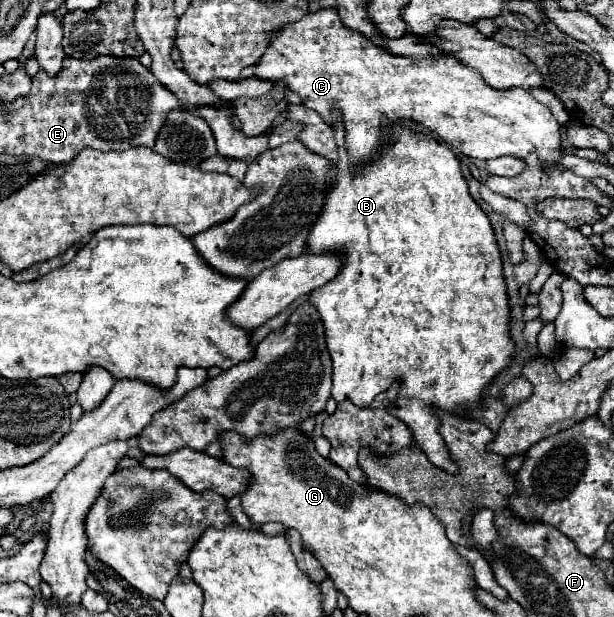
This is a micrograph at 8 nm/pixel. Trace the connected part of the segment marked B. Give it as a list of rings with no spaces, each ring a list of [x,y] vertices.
[[[404,129],[400,141],[394,141],[394,145],[382,147],[378,161],[360,167],[360,171],[356,175],[352,175],[348,165],[338,163],[338,181],[326,193],[326,205],[322,209],[322,215],[318,217],[314,229],[308,235],[308,251],[310,253],[338,251],[344,255],[342,271],[332,281],[328,281],[326,285],[322,285],[320,289],[316,289],[310,295],[310,303],[318,309],[320,317],[324,321],[324,327],[326,327],[326,345],[328,345],[328,353],[330,353],[332,365],[334,365],[334,369],[332,369],[332,383],[334,383],[332,397],[338,403],[344,399],[350,399],[356,407],[362,409],[362,407],[368,407],[378,393],[388,391],[394,381],[400,381],[398,399],[396,399],[394,408],[387,405],[388,410],[394,414],[396,419],[406,423],[406,427],[412,431],[416,445],[426,453],[426,457],[430,459],[432,465],[436,465],[438,469],[444,469],[446,473],[458,473],[458,465],[452,461],[448,447],[446,447],[442,435],[438,433],[440,419],[434,413],[434,409],[458,413],[458,409],[466,411],[466,409],[480,407],[482,405],[482,391],[494,381],[494,377],[498,373],[502,373],[512,363],[516,343],[510,337],[510,303],[508,303],[508,293],[506,293],[500,249],[498,249],[488,215],[480,209],[480,205],[468,193],[468,185],[460,173],[460,161],[454,155],[454,151],[450,147],[438,143],[430,135],[416,135],[416,133]]]

